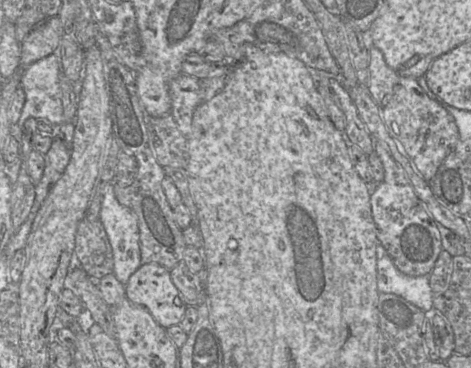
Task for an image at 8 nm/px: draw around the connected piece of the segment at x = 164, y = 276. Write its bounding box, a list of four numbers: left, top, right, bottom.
[125,263,187,328]

